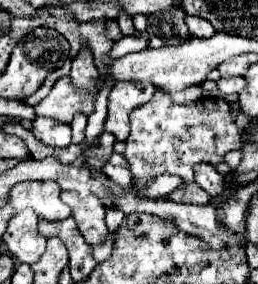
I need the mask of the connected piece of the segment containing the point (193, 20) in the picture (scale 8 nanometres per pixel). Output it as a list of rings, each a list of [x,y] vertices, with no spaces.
[[[186,17],[186,25],[190,29],[192,37],[212,37],[216,33],[216,29],[202,17]]]

